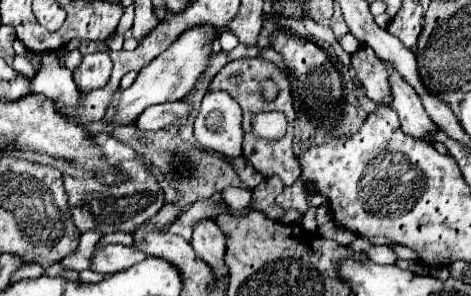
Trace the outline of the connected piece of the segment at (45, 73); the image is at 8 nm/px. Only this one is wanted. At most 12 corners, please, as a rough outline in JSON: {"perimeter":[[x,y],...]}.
{"perimeter":[[42,55],[42,69],[30,81],[32,93],[74,107],[80,91],[72,73]]}

